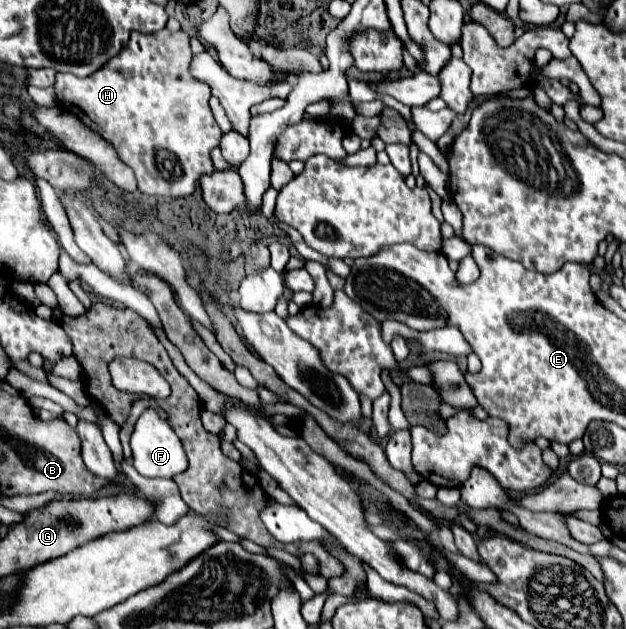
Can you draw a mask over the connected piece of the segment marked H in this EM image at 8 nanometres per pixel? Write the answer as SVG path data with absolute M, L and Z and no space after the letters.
M168 29L156 33L134 31L128 47L90 77L80 79L72 73L58 73L56 77L54 89L60 107L76 115L88 129L114 147L120 161L134 171L140 193L154 197L188 197L194 193L200 175L214 171L210 151L220 143L222 133L208 107L210 87L192 79L188 71L190 59L192 51L186 33L172 33Z

